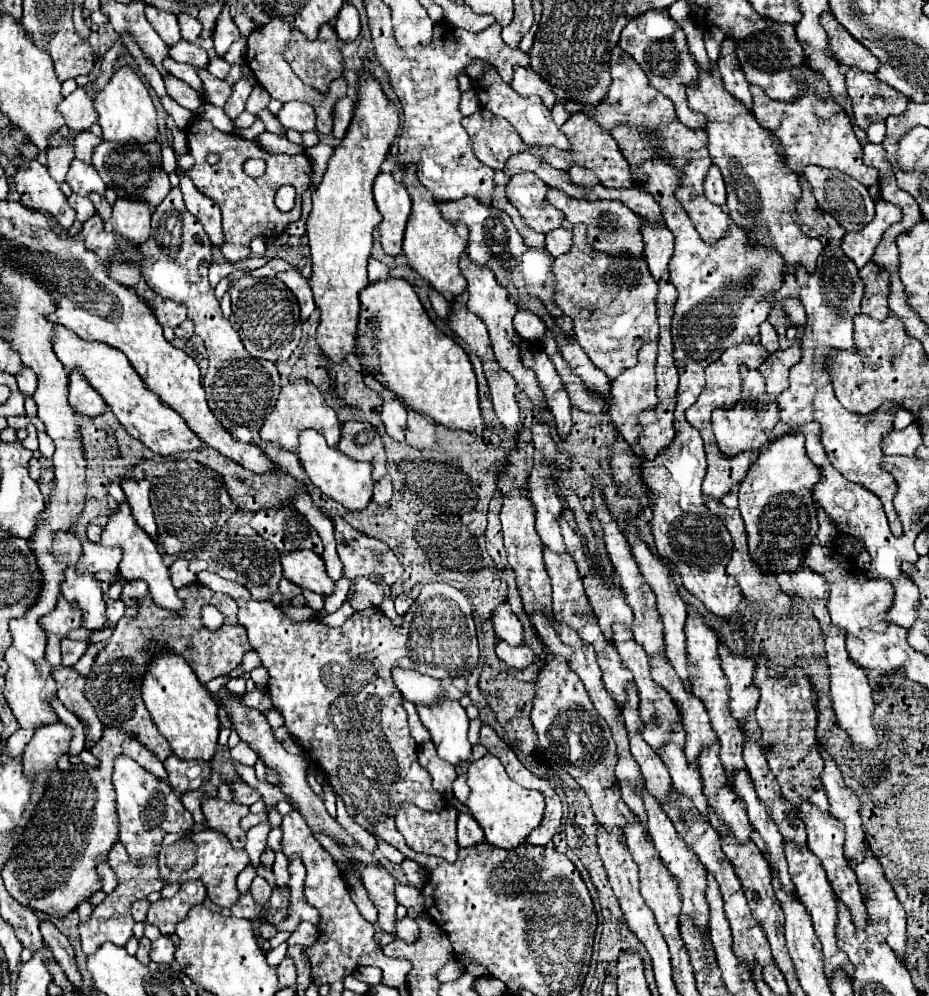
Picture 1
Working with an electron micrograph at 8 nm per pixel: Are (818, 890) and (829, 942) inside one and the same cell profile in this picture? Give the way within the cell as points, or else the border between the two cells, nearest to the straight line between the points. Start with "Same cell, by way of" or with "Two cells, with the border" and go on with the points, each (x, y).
Same cell, by way of (829, 915)

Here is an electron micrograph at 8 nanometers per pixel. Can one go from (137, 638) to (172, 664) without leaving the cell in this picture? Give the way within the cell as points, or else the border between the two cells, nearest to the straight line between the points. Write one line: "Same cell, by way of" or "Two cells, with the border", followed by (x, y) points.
Two cells, with the border (144, 678), (147, 667), (150, 667), (151, 661), (159, 653), (176, 653), (181, 655), (197, 674), (197, 677)

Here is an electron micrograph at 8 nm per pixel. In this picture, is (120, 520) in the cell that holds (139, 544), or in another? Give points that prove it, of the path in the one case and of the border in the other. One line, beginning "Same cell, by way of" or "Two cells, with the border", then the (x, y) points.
Same cell, by way of (124, 537)

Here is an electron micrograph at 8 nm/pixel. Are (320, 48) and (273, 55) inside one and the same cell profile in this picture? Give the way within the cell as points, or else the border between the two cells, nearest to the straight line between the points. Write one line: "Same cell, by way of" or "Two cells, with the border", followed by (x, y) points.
Two cells, with the border (294, 29), (290, 43), (287, 45), (283, 55), (293, 68), (295, 75), (303, 83), (314, 87), (321, 93), (327, 93), (331, 81), (342, 76)

